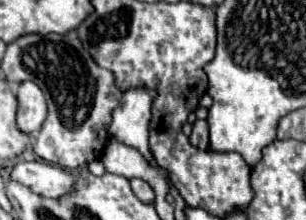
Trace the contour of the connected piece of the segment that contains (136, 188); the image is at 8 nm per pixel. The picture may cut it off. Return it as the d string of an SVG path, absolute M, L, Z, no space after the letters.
M129 179L129 185L131 185L133 193L135 193L141 201L145 201L145 203L151 203L151 201L153 201L153 191L151 191L151 187L149 187L143 179Z

